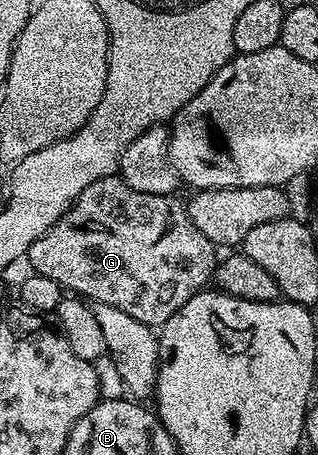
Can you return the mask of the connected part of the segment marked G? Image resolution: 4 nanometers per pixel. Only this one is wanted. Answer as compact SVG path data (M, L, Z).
M117 174L92 181L92 185L88 185L88 189L84 189L84 193L80 193L78 200L58 218L56 225L48 228L30 246L28 252L28 260L30 259L29 270L56 281L59 287L63 289L71 287L74 290L71 292L74 292L77 296L85 297L94 303L115 306L116 309L120 309L123 313L128 313L129 316L136 318L137 321L146 323L147 326L153 329L161 328L162 324L168 321L168 317L172 313L179 311L197 291L203 290L213 280L214 268L216 266L216 258L214 259L214 251L216 252L215 243L208 241L208 237L204 237L204 233L200 233L200 229L196 229L196 225L192 225L185 206L181 202L178 204L176 200L177 198L174 195L136 193L136 189L129 187Z

